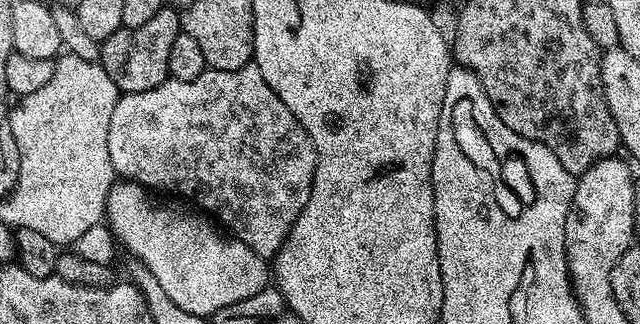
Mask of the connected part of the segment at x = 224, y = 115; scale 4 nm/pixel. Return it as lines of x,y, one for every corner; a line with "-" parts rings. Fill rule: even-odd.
255,62
247,63
245,67
237,71
209,69
202,73
202,77
198,77
194,81
178,81
169,77
165,83
154,89
146,89
142,93
121,94
114,105
114,113
110,117
110,133
106,133
106,149
110,149
113,172
121,180
141,183
143,187
156,193
173,191
174,194
181,195
181,197
176,197
184,201
191,201
201,212
207,213
217,224
227,228
235,238
241,239
250,249
254,249
254,253
258,253
258,257
262,257
266,261
275,260
276,254
280,252
280,247
298,221
302,209
306,209
306,201
310,201
310,189
316,172
316,146
312,144
312,139
294,117
294,113
290,113
290,109
284,104
282,97
278,97
278,93
274,93
274,89
270,89
270,85
266,85
266,77
262,77

